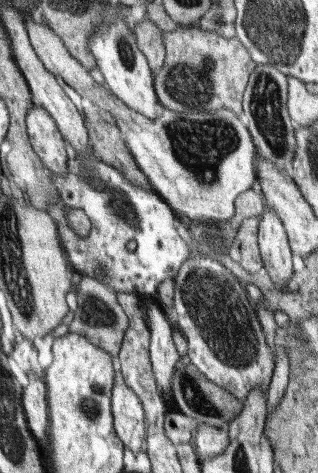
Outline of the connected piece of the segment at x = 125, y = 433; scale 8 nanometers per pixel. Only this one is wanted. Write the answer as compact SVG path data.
M116 364L111 408L114 412L115 431L120 440L137 456L144 436L146 436L146 413L144 412L143 401L126 384L118 364Z

